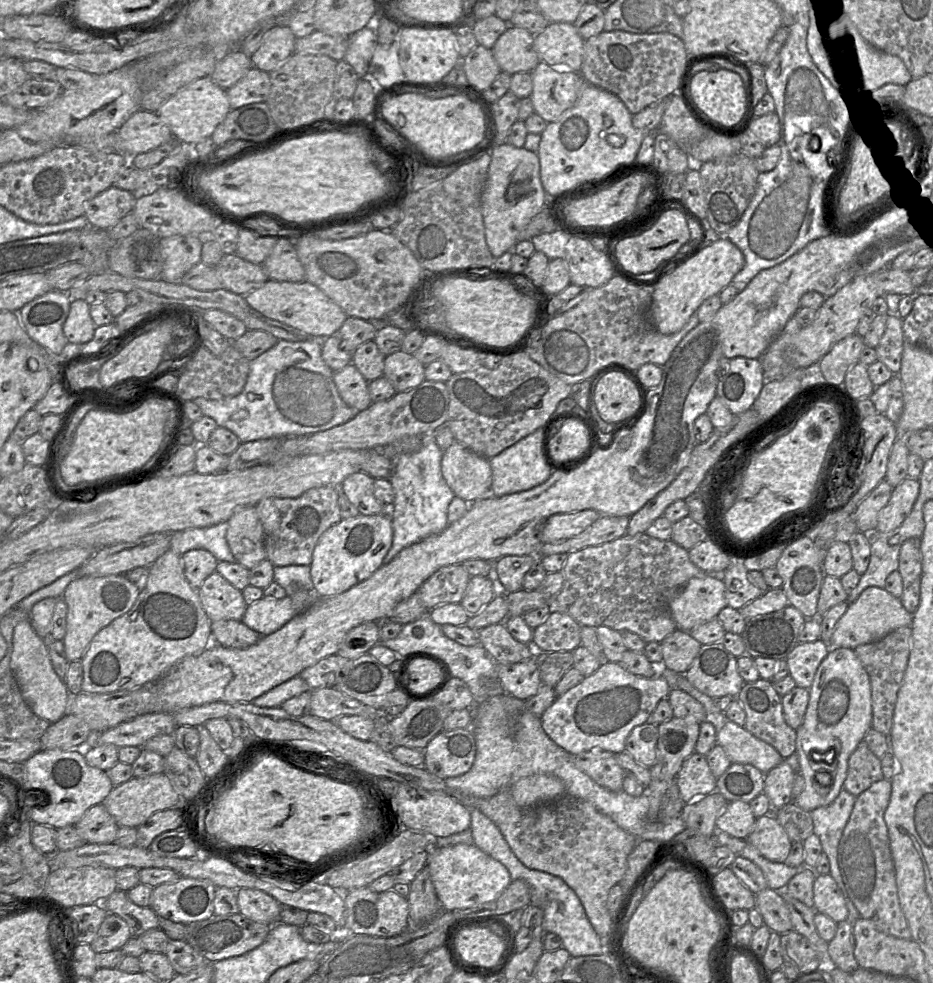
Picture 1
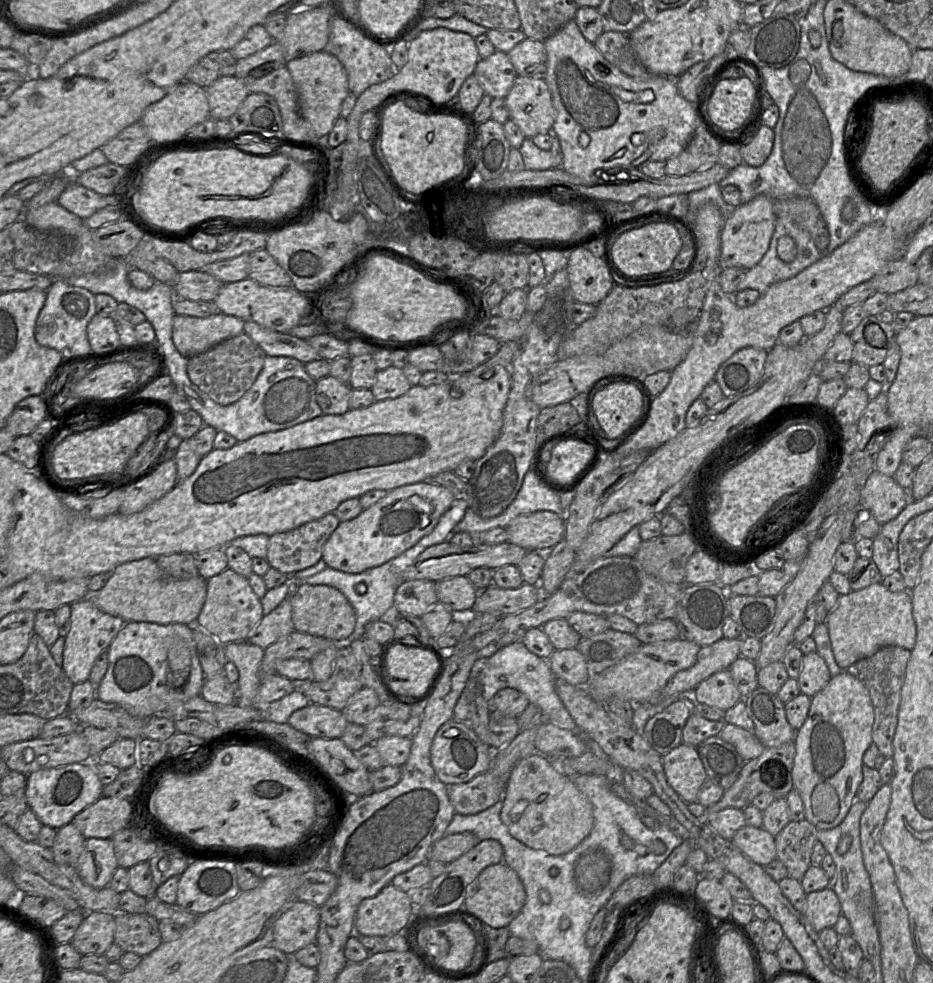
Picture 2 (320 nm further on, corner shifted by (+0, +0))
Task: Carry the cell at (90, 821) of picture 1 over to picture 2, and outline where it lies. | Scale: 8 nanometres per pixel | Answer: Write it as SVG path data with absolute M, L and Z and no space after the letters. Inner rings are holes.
M72 822L59 828L51 848L56 862L75 867L84 850L85 840Z

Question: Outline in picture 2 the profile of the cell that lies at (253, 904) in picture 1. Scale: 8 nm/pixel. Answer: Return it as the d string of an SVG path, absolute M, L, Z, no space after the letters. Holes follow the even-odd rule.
M294 901L274 923L273 946L286 954L316 943L320 907L309 902Z

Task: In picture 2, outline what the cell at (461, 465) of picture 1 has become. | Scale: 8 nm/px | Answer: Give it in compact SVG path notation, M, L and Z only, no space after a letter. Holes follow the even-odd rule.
M426 482L395 488L356 518L340 522L323 547L322 560L327 567L350 574L378 567L431 533L455 498L449 489Z

